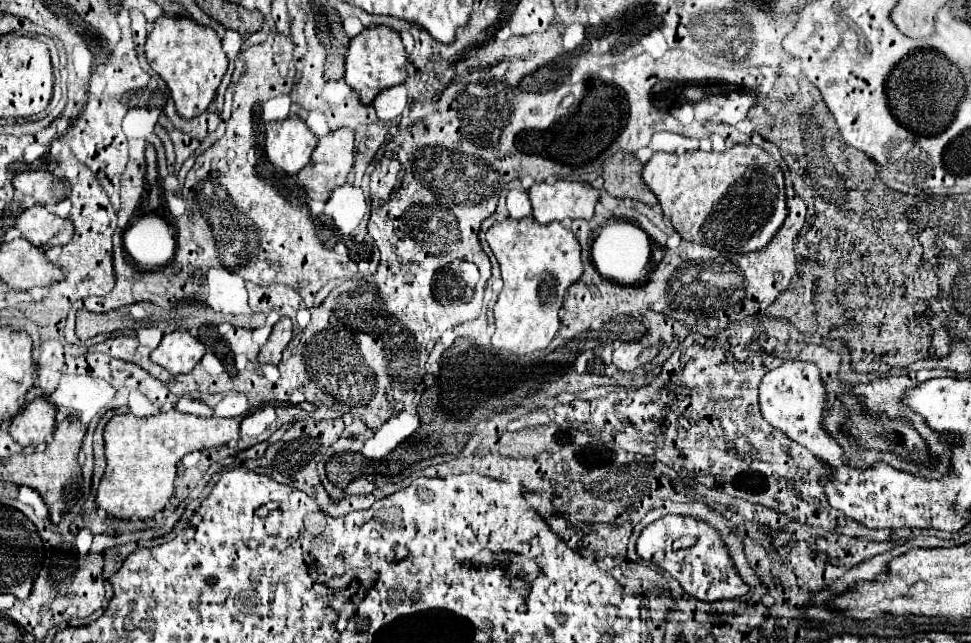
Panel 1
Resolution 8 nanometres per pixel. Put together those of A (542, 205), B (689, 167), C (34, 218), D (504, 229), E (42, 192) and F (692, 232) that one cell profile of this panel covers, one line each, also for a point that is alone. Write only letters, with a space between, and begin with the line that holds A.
A
B F
C
D
E

